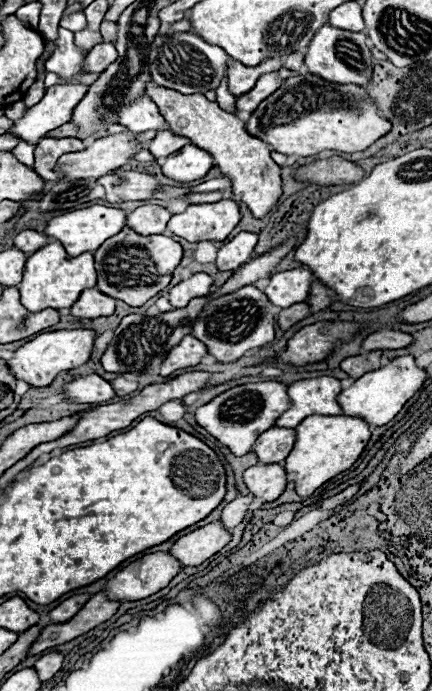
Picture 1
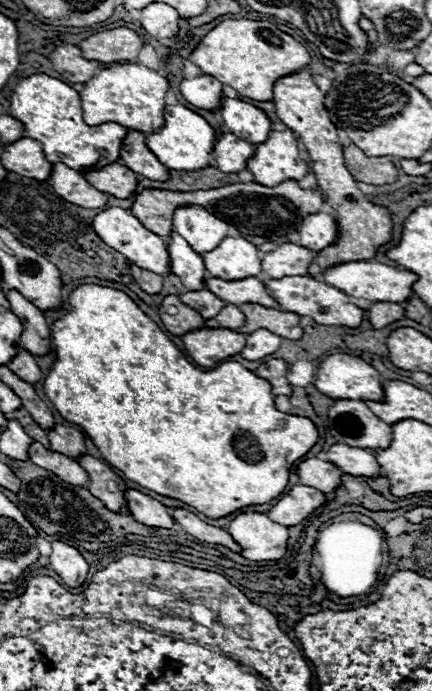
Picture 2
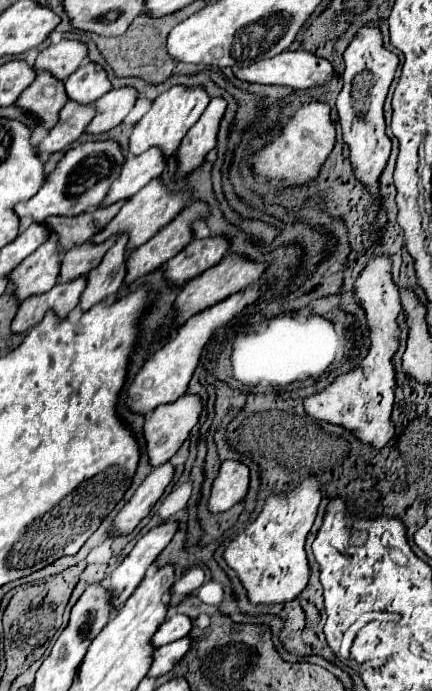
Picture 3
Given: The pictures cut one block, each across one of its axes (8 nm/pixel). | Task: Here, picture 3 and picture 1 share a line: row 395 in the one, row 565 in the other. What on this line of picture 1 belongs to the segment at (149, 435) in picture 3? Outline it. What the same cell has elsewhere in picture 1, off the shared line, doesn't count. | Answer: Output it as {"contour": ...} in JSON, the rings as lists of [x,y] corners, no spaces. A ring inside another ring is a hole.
{"contour":[[[212,522],[182,536],[170,548],[170,554],[178,558],[184,566],[198,566],[214,556],[218,550],[222,550],[230,540],[232,534],[222,526],[222,522]]]}

